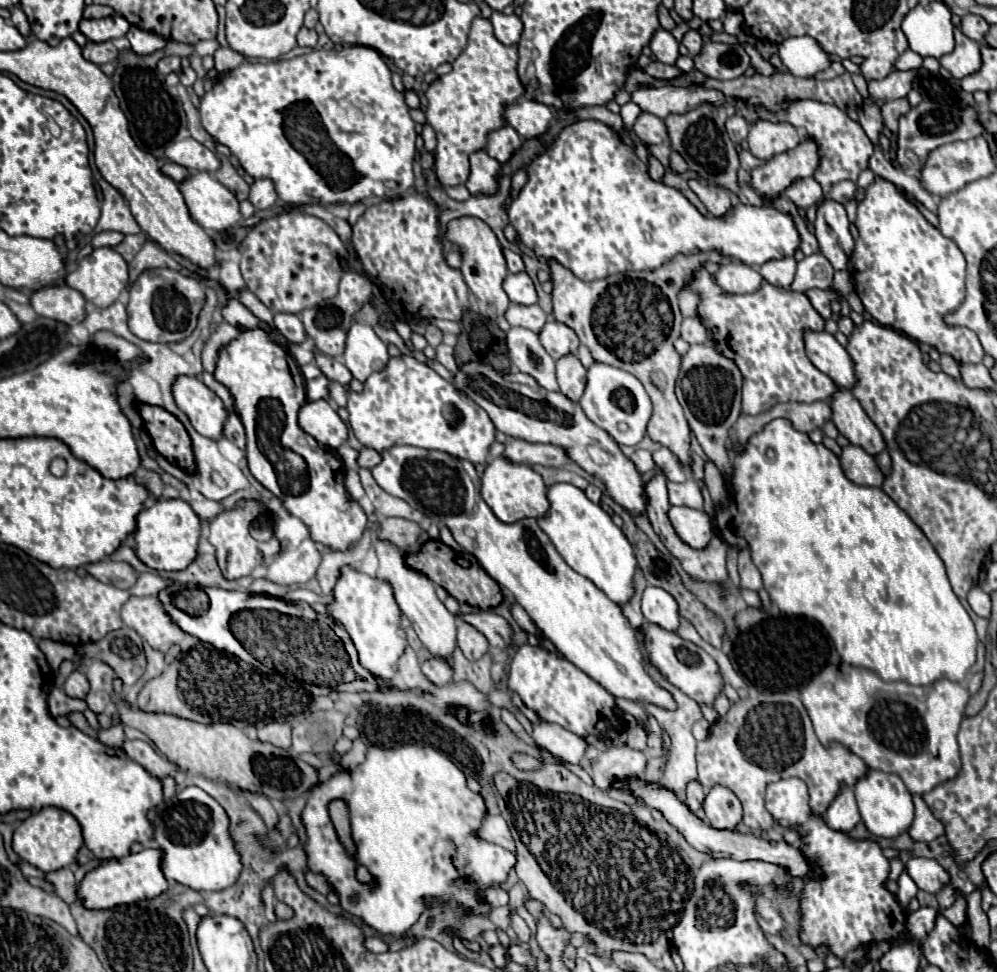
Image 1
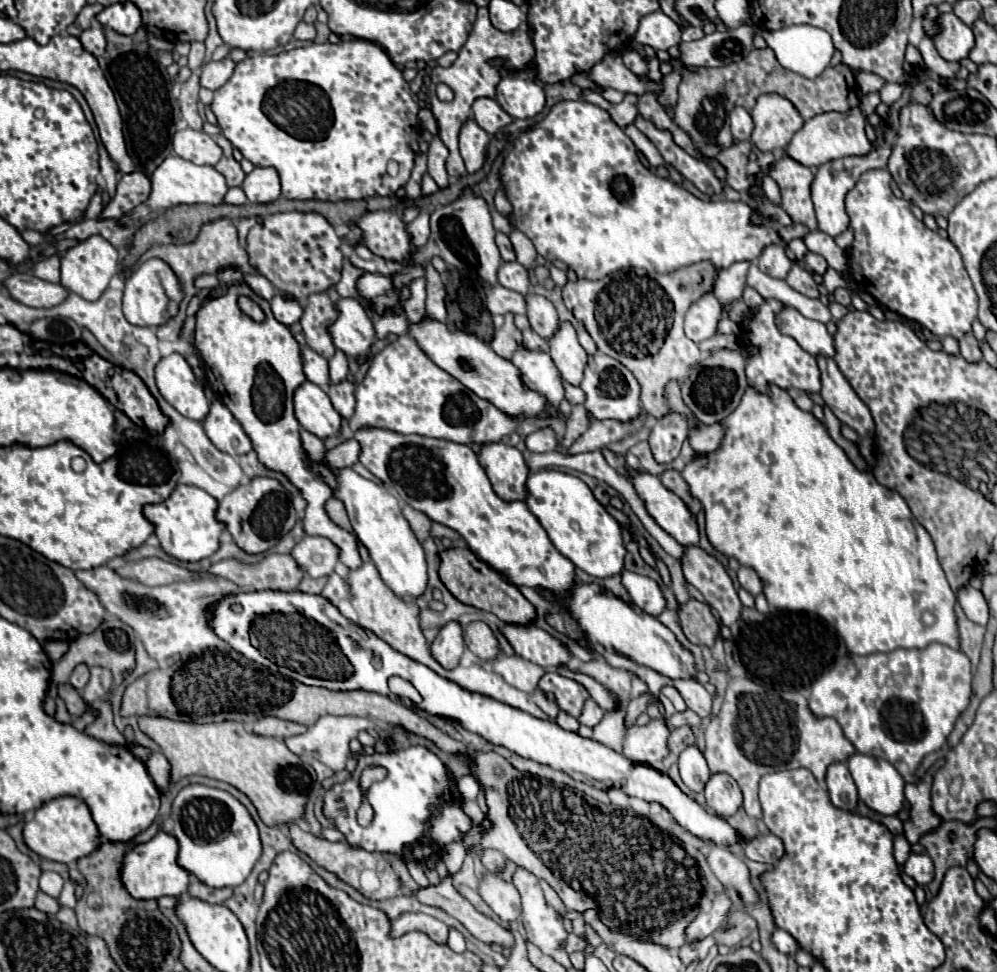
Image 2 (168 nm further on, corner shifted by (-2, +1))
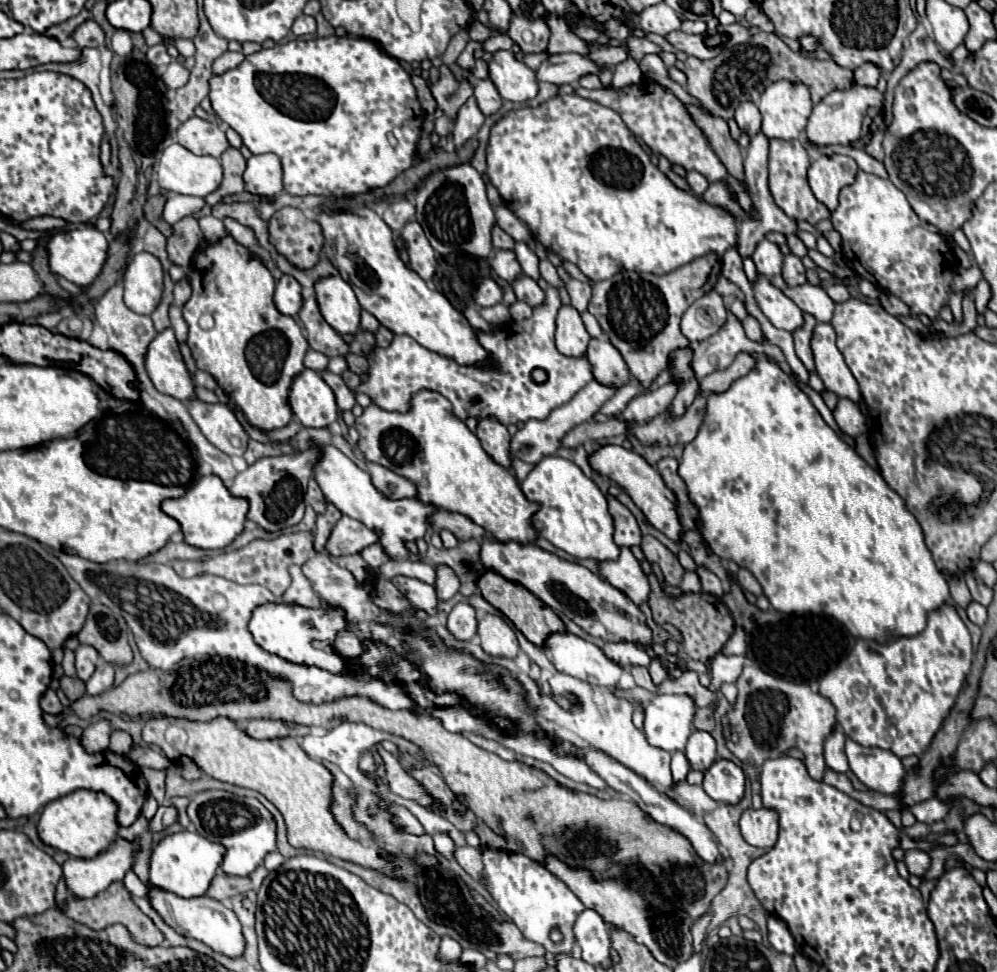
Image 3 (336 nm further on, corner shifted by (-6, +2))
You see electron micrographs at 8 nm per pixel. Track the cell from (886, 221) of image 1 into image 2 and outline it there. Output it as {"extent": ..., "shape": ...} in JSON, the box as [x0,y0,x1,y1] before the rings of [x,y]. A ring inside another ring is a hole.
{"extent":[846,169,978,341],"shape":[[[888,169],[862,173],[856,187],[846,195],[846,211],[854,227],[848,271],[860,289],[868,291],[902,319],[920,323],[940,339],[954,337],[958,341],[972,331],[978,297],[960,251],[950,239],[940,237],[916,219],[906,199],[898,199],[892,193]]]}

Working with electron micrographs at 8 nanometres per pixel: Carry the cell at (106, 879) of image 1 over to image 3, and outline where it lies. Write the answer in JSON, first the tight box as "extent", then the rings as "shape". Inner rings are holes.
{"extent":[150,830,226,898],"shape":[[[182,830],[178,834],[166,836],[154,850],[150,858],[150,884],[158,886],[162,890],[174,892],[182,898],[196,898],[204,896],[216,870],[222,864],[222,856],[226,850],[222,844],[214,844],[206,840],[204,836],[198,836],[198,832]]]}

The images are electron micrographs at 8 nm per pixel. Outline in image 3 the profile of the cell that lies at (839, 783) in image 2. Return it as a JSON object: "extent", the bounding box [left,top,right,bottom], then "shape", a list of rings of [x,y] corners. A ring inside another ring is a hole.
{"extent":[824,726,848,772],"shape":[[[838,726],[824,740],[826,764],[836,772],[848,772],[848,760],[844,754],[844,740],[846,740],[846,734]]]}

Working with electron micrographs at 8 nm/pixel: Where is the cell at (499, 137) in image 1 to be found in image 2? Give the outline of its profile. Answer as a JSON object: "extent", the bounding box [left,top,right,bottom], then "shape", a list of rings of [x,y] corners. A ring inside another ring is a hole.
{"extent":[472,99,512,135],"shape":[[[478,99],[472,105],[472,117],[488,135],[498,133],[512,123],[512,117],[494,99]]]}

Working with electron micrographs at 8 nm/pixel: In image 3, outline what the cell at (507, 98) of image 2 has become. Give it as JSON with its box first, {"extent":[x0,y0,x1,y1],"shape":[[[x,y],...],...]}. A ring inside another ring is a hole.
{"extent":[488,50,538,102],"shape":[[[498,50],[488,62],[488,74],[504,100],[526,102],[538,94],[538,80],[512,50]]]}

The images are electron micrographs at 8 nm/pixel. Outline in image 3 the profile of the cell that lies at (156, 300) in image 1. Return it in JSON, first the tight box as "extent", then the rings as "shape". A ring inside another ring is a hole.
{"extent":[124,252,162,314],"shape":[[[148,252],[130,258],[124,272],[124,302],[138,314],[150,314],[162,298],[162,266]]]}

